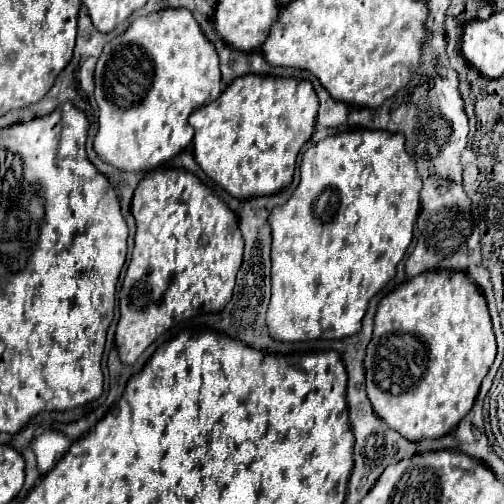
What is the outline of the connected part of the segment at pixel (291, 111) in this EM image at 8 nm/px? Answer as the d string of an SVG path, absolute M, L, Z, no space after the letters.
M244 75L232 81L216 101L188 117L194 127L194 159L214 183L236 199L278 193L294 177L298 151L314 133L316 113L318 97L310 81Z

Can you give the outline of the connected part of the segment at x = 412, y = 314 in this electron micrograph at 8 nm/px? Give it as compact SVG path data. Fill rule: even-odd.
M436 269L420 273L390 291L376 309L374 335L368 343L366 391L378 417L396 429L408 441L436 439L450 433L472 409L480 383L494 363L496 339L488 305L480 287L456 269Z

